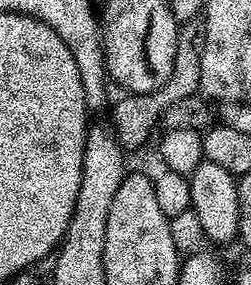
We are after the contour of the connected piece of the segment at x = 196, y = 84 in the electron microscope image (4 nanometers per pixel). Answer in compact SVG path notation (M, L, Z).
M195 20L184 22L178 28L178 47L175 54L175 66L167 82L155 91L147 94L130 94L122 96L114 106L114 111L108 119L109 125L114 131L115 138L123 147L142 146L150 138L150 133L162 120L162 114L166 108L171 107L176 100L197 95L200 90L200 56L204 56L204 40L206 39L205 21Z

